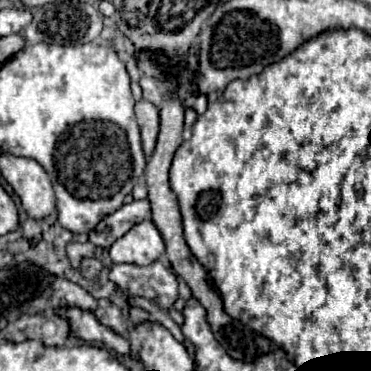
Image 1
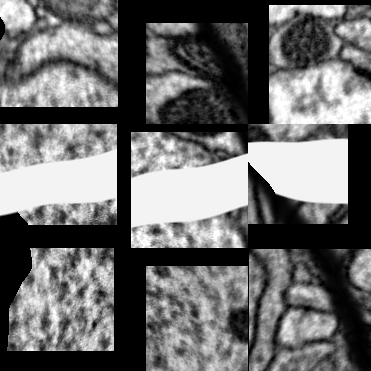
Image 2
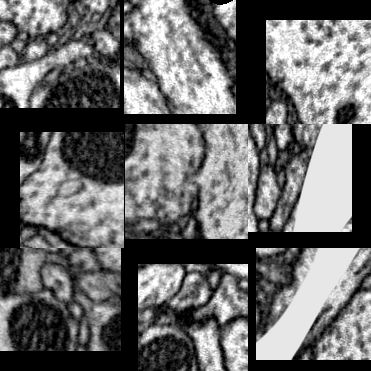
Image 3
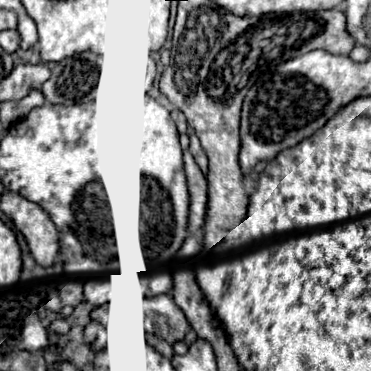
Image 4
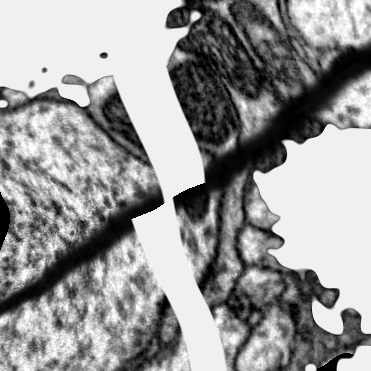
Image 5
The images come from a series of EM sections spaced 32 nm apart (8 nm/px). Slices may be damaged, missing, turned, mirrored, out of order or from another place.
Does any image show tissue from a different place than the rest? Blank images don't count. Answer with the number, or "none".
3

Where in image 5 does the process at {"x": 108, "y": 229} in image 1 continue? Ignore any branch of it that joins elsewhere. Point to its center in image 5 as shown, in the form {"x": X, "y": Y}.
{"x": 262, "y": 211}

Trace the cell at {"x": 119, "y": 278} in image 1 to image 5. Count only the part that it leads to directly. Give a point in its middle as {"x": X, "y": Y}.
{"x": 258, "y": 285}

